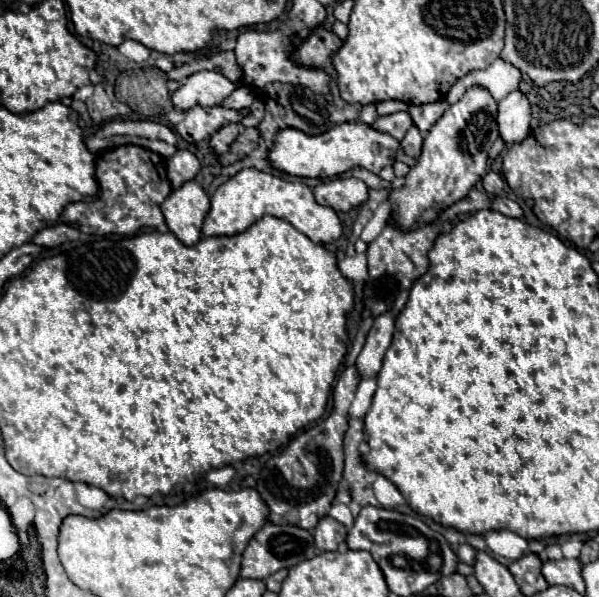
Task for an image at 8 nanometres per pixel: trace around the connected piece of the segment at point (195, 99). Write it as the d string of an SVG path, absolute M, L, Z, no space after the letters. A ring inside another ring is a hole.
M197 72L191 74L177 92L173 92L173 104L179 110L189 110L193 106L219 106L235 88L237 86L219 72Z

